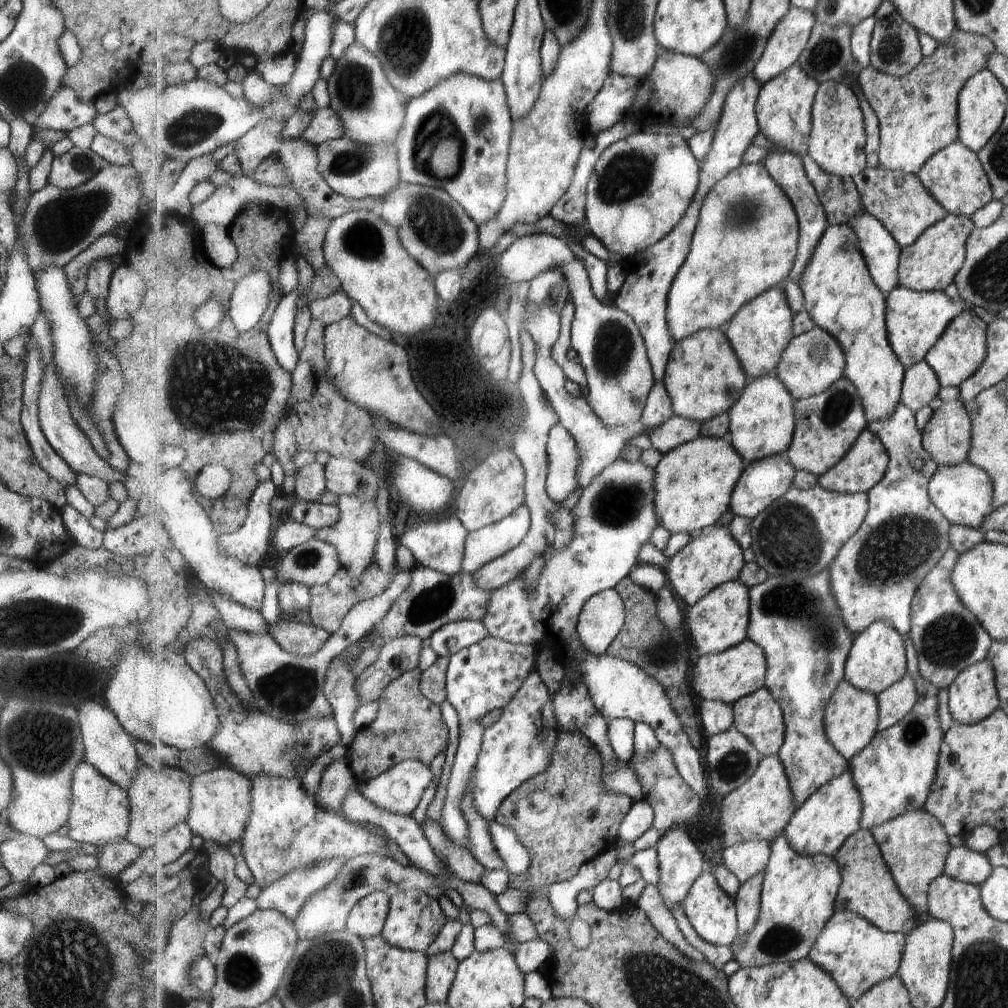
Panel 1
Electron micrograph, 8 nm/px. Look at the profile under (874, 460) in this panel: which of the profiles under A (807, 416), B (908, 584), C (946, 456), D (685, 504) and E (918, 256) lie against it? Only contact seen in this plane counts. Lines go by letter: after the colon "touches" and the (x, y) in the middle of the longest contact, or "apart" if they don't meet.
A: touches (846, 454)
B: touches (887, 452)
C: apart
D: apart
E: apart

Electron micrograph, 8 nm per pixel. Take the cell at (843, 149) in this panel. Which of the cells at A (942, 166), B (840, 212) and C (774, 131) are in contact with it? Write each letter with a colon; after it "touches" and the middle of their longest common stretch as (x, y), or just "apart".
A: apart
B: touches (826, 170)
C: touches (812, 119)

